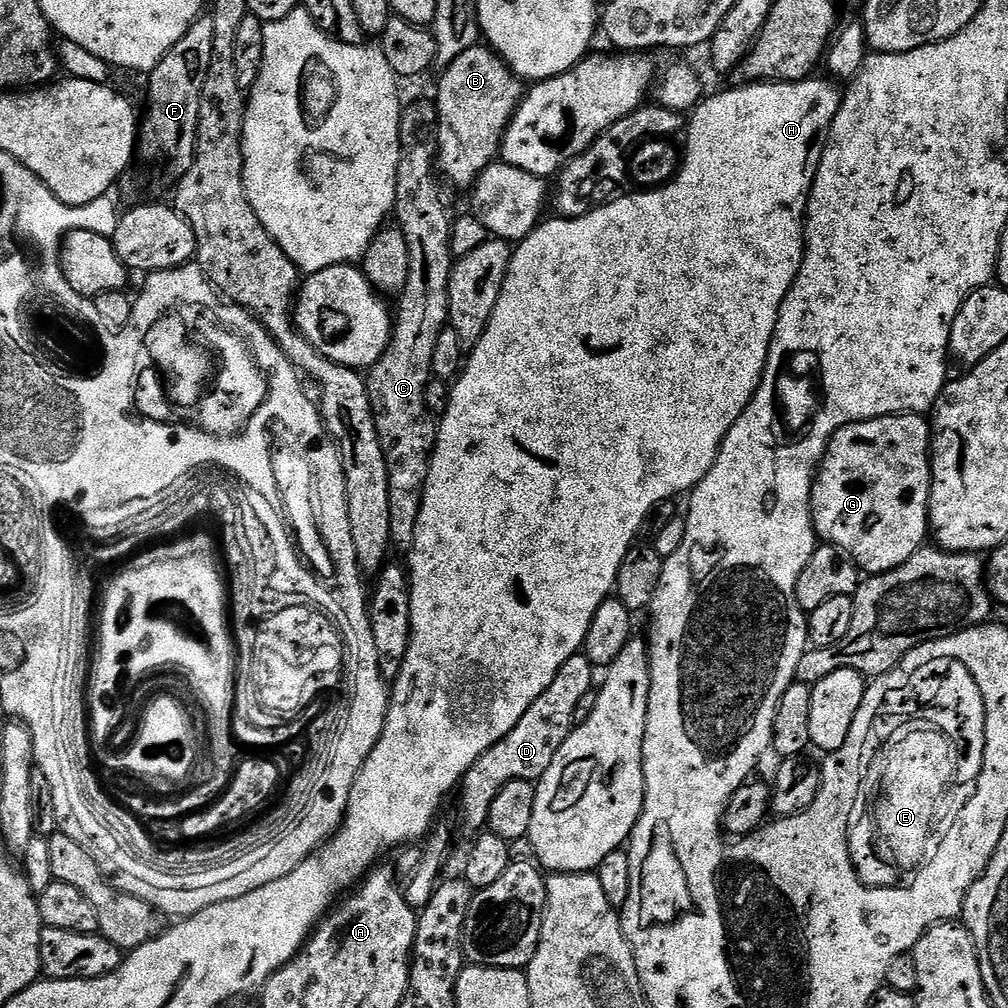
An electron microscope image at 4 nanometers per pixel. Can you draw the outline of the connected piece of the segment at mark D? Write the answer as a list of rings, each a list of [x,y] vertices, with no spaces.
[[[577,654],[570,657],[566,666],[562,666],[562,670],[554,678],[554,682],[550,682],[548,689],[534,702],[534,706],[530,706],[530,710],[522,714],[522,722],[518,722],[518,726],[514,726],[514,730],[510,730],[510,734],[506,734],[502,742],[490,746],[490,750],[486,750],[486,754],[482,754],[482,758],[478,758],[474,766],[470,766],[459,793],[460,824],[466,831],[476,834],[487,825],[490,802],[498,798],[498,790],[502,790],[506,782],[536,782],[543,776],[550,762],[554,762],[554,754],[558,754],[562,742],[566,742],[566,738],[572,733],[574,721],[577,719],[576,707],[584,699],[587,701],[593,691],[592,671],[594,665],[587,656]]]

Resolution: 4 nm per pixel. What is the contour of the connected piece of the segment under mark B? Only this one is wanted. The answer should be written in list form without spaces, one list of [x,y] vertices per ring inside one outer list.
[[[487,46],[458,54],[451,66],[439,74],[440,89],[434,95],[440,123],[438,168],[447,183],[449,180],[454,187],[468,190],[487,168],[497,163],[508,124],[526,95],[526,84]]]

